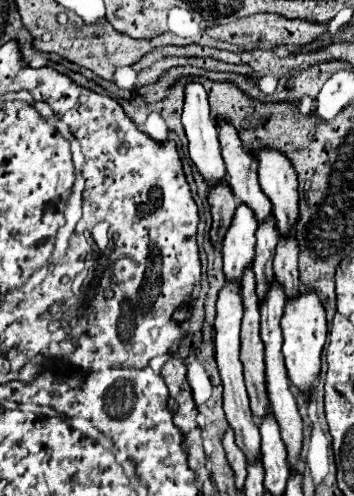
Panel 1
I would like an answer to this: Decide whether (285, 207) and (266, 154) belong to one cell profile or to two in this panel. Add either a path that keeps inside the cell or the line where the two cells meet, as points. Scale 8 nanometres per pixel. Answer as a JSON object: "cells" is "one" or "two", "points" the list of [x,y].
{"cells":"one","points":[[284,200]]}

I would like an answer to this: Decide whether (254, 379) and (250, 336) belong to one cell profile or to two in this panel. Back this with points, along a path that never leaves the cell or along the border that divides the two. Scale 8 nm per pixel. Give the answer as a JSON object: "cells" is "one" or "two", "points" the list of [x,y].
{"cells":"one","points":[[254,357]]}

